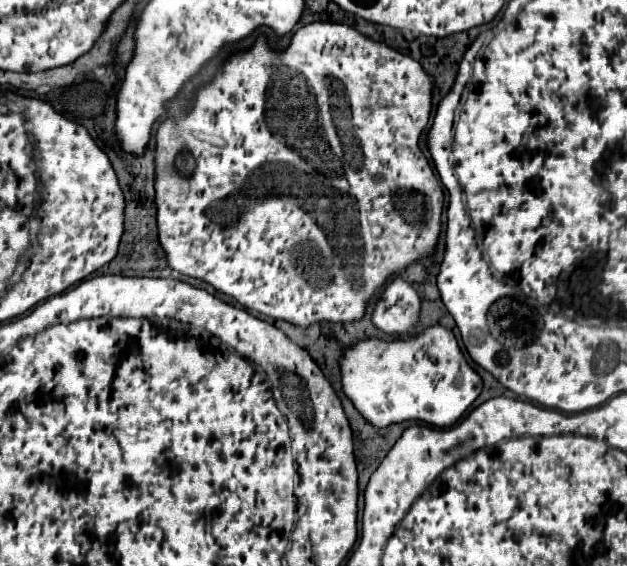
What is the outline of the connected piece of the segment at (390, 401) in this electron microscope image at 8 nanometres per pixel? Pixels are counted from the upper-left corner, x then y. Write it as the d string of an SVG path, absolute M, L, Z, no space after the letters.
M443 326L397 340L365 338L343 348L339 358L341 384L355 410L375 428L415 420L449 428L481 394L481 376L465 360L457 338Z

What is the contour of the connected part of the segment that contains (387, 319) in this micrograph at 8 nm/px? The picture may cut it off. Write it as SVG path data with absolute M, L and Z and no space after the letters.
M395 276L385 284L373 302L373 324L387 334L407 334L419 320L419 294L415 288Z

